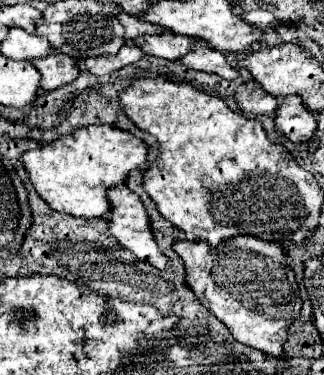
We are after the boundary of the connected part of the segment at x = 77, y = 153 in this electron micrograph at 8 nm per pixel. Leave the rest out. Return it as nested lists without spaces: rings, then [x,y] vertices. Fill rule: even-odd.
[[[88,126],[62,136],[52,144],[24,152],[20,162],[28,170],[36,192],[56,212],[80,218],[106,218],[112,210],[108,208],[108,188],[126,184],[128,174],[142,166],[146,156],[146,142],[130,132],[114,126]]]

